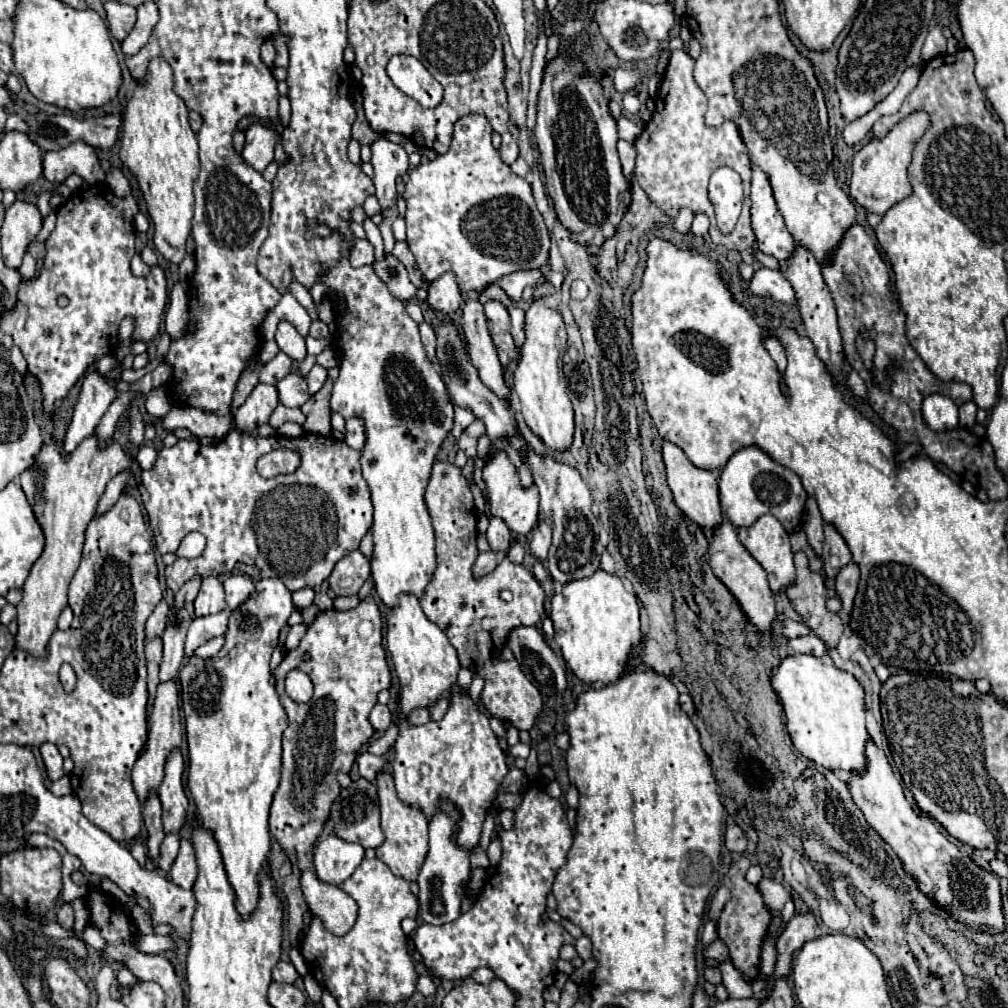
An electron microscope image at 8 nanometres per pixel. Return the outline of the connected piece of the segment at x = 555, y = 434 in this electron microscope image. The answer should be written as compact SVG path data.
M544 298L532 302L526 312L526 342L520 350L518 368L514 372L514 392L520 398L522 414L528 428L556 452L572 446L574 438L574 410L568 398L566 378L562 372L562 358L566 354L566 328L558 310L544 304Z

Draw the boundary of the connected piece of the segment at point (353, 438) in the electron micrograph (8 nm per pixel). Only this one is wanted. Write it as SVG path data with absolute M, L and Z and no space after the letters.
M360 416L348 418L346 420L346 436L344 442L348 442L348 446L362 450L364 442L366 442L366 430L364 430L364 420Z

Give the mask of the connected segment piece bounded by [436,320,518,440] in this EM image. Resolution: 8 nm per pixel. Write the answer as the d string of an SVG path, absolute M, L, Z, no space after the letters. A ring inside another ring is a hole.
M444 320L444 324L440 324L436 328L436 360L442 364L442 374L444 374L444 382L452 394L452 398L456 400L456 404L460 408L466 408L470 412L474 412L476 418L480 418L486 426L486 436L492 438L510 438L518 434L516 428L516 420L508 408L508 404L504 400L500 400L490 388L486 388L480 378L476 368L470 364L468 354L466 354L466 340L460 336L460 332L448 322Z

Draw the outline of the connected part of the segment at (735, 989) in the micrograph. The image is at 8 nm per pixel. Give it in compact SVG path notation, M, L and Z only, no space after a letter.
M722 962L720 972L722 972L722 984L726 986L730 998L748 998L748 996L752 996L752 984L744 978L744 974L740 970L734 968L732 962Z

